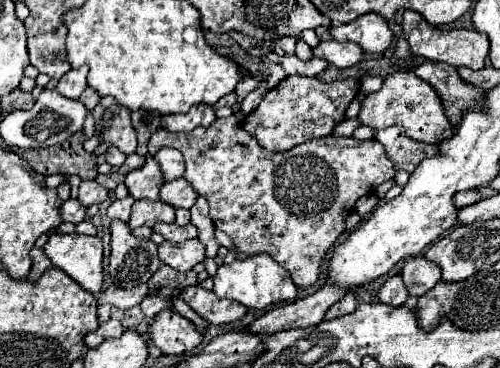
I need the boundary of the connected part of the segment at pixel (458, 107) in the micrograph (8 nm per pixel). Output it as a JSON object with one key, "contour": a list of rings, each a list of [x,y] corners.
{"contour":[[[426,60],[424,64],[416,66],[414,72],[440,94],[446,114],[454,126],[458,126],[466,108],[474,108],[484,100],[484,90],[478,90],[476,86],[464,82],[458,76],[456,68],[446,62]]]}

